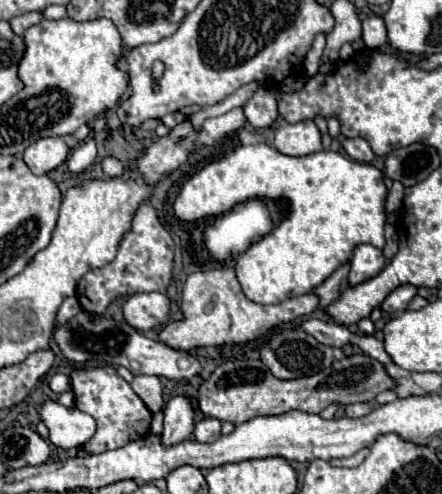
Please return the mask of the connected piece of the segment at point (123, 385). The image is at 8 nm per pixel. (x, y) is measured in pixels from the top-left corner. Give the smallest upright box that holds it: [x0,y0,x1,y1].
[70,366,152,454]

